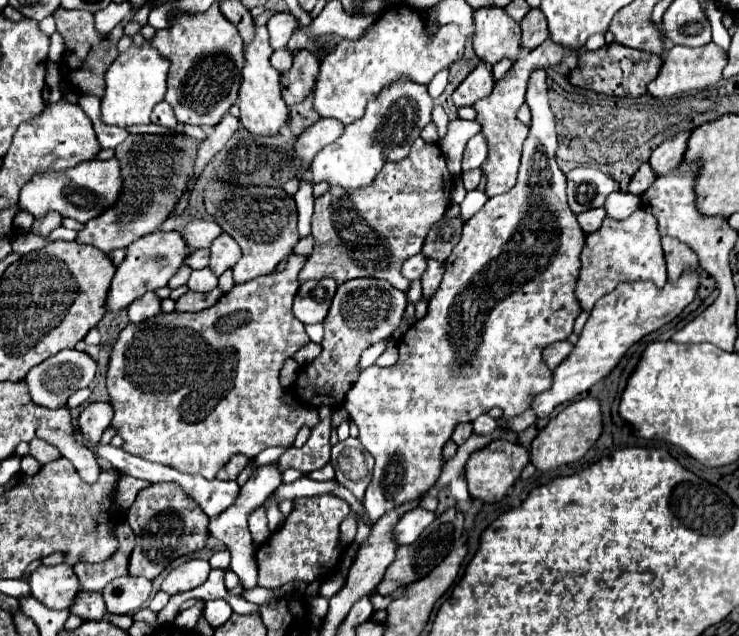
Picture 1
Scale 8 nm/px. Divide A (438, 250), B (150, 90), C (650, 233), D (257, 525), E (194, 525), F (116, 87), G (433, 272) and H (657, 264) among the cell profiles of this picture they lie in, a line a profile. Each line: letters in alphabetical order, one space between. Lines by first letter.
A
B F
C H
D
E
G

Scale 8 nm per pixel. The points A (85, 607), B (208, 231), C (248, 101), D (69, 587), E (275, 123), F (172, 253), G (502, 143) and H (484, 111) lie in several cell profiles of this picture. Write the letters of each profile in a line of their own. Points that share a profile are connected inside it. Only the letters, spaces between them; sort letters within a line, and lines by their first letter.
A
B
C E
D
F
G H

